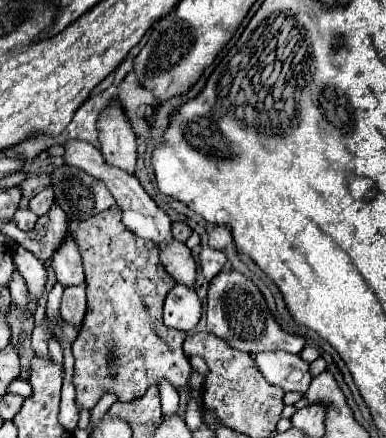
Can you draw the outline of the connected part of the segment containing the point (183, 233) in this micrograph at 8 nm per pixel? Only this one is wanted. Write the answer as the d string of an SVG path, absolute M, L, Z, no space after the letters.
M173 223L171 233L173 233L173 239L177 239L177 241L185 243L193 231L191 231L191 227L187 227L185 223Z

